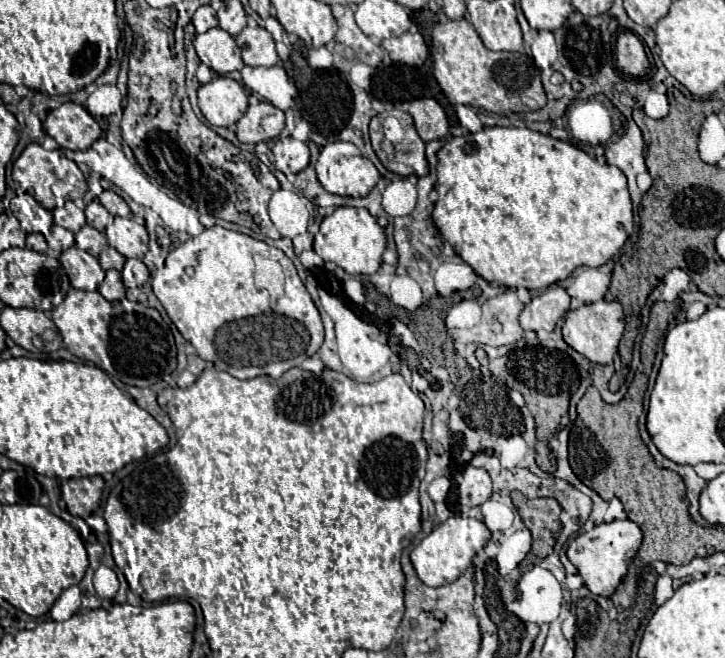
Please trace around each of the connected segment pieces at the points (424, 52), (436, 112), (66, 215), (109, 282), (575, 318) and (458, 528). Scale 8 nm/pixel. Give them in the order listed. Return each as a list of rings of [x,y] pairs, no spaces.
[[[403,33],[399,37],[385,39],[381,47],[389,51],[393,61],[399,61],[405,65],[423,65],[430,54],[421,33]]]
[[[415,99],[409,103],[407,111],[415,119],[417,133],[423,141],[433,141],[433,139],[443,139],[449,131],[449,123],[445,117],[443,107],[435,99]]]
[[[65,201],[63,207],[57,207],[53,211],[53,217],[55,217],[57,225],[63,225],[63,227],[67,227],[73,233],[85,225],[83,209],[79,209],[73,201]]]
[[[109,269],[105,275],[105,281],[99,285],[99,293],[107,301],[119,301],[125,297],[125,285],[121,281],[121,273],[115,269]]]
[[[597,301],[591,305],[583,305],[577,311],[567,313],[567,321],[563,325],[563,339],[567,345],[571,345],[577,353],[587,357],[593,363],[601,365],[611,365],[613,357],[619,347],[619,339],[625,329],[625,315],[623,307],[617,301]]]
[[[451,517],[445,523],[441,523],[437,529],[433,529],[431,535],[427,535],[413,551],[411,551],[411,563],[419,575],[419,579],[429,587],[441,587],[447,583],[453,583],[473,561],[473,557],[487,545],[491,539],[491,531],[483,521],[477,519],[465,519],[465,517]]]

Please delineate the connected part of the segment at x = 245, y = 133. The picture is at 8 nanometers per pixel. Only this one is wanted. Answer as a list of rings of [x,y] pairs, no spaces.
[[[267,101],[249,105],[245,115],[237,121],[235,133],[241,143],[261,143],[277,137],[285,127],[285,115],[281,109]]]

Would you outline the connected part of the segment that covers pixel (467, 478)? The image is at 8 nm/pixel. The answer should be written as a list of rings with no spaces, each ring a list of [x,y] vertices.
[[[467,465],[459,477],[459,503],[469,509],[483,505],[491,497],[491,477],[485,469]]]

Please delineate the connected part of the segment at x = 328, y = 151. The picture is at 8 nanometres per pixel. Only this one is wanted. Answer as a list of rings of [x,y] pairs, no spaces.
[[[343,141],[325,145],[321,149],[315,169],[317,169],[317,179],[329,193],[347,195],[347,197],[365,197],[381,179],[381,173],[377,171],[377,167],[367,157],[363,157],[353,143],[343,143]]]

